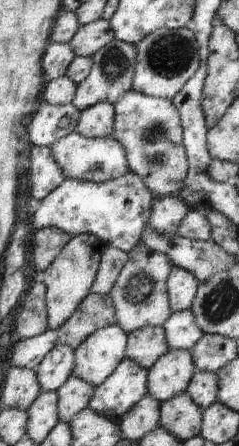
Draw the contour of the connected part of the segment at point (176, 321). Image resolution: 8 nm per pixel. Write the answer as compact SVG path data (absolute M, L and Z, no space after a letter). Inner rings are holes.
M190 310L172 312L162 329L170 350L190 350L203 335Z

